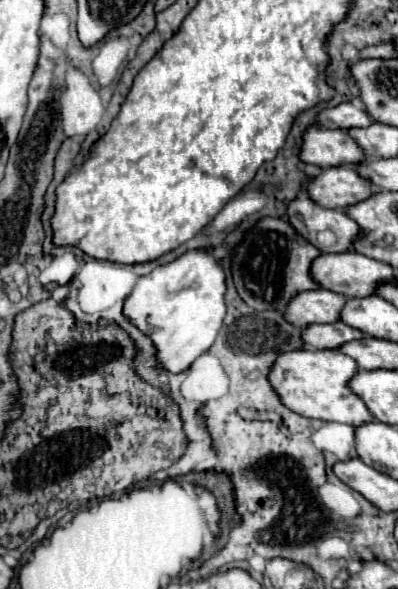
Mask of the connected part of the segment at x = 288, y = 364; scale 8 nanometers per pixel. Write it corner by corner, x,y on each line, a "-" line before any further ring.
312,348
282,354
276,360
276,366
272,366
272,374
270,374
272,386
280,390
280,396
284,398
284,404
290,410
306,418
362,426
372,422
374,416
366,408
364,400
350,390
348,382
354,376
356,376
354,358
342,354
340,350
312,350

